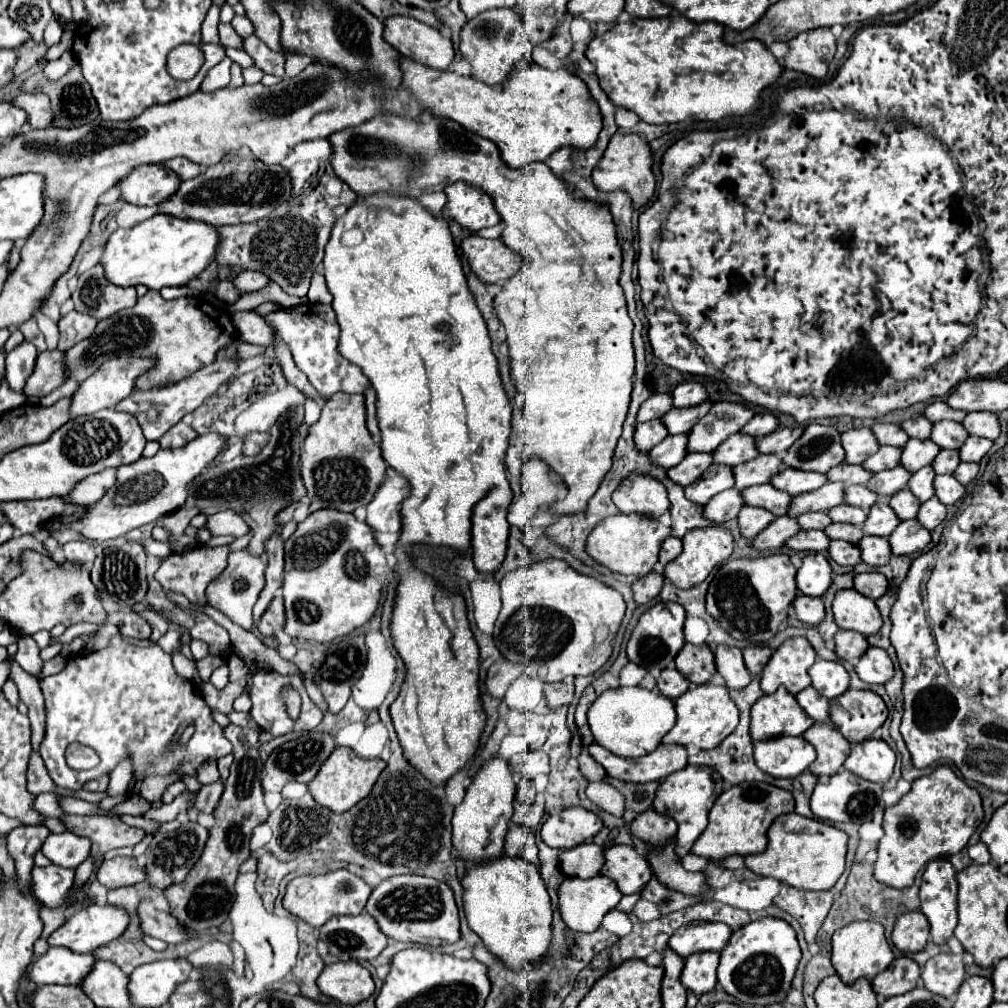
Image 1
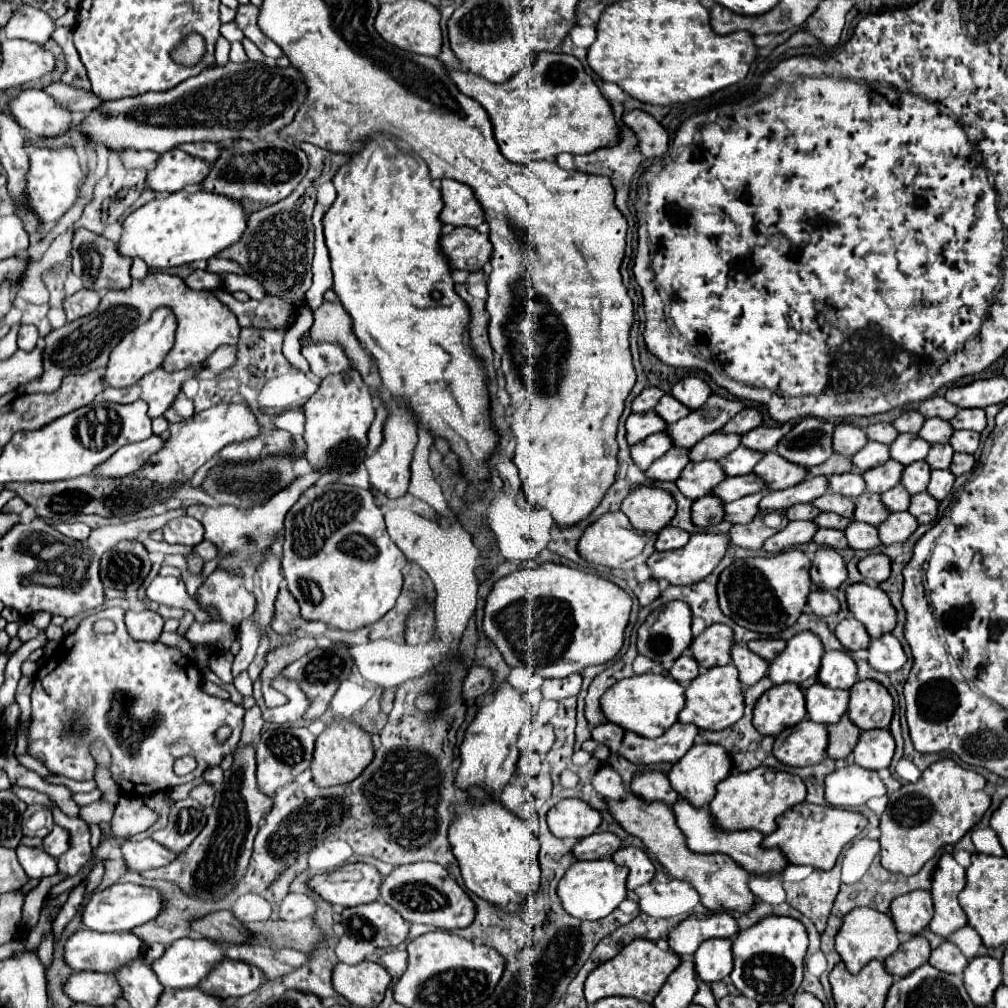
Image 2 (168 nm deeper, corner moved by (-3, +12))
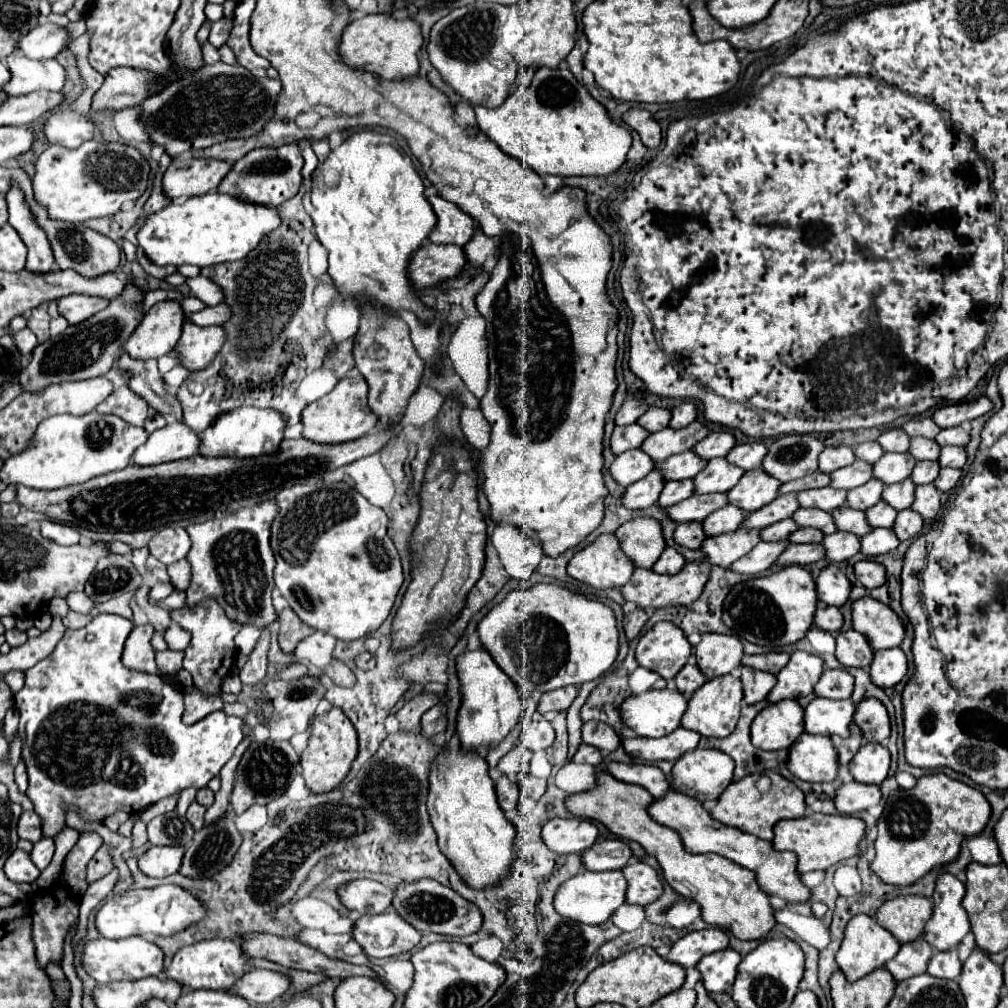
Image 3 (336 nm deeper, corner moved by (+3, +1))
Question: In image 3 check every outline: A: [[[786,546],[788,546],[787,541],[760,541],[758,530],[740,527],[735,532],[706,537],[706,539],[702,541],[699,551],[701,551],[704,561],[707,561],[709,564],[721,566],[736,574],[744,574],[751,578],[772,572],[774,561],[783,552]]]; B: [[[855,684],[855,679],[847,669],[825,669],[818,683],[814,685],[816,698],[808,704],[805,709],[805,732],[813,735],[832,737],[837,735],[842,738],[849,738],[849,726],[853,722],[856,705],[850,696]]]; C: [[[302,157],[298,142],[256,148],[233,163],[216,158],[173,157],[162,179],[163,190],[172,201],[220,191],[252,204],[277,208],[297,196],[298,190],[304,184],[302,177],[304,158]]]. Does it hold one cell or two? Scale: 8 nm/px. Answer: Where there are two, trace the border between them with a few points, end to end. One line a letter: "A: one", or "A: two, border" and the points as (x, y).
A: two, border (761, 541), (743, 555), (726, 568)
B: two, border (817, 697), (833, 699), (849, 699)
C: two, border (233, 163), (216, 188), (217, 190)

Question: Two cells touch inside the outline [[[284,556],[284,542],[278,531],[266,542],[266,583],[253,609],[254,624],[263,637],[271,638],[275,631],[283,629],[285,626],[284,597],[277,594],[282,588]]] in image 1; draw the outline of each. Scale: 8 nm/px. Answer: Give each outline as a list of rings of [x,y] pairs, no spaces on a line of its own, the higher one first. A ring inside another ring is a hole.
[[[276,532],[266,542],[267,567],[265,569],[265,587],[261,590],[253,609],[253,621],[257,624],[274,596],[281,591],[284,572],[284,542],[280,532]]]
[[[281,594],[274,596],[270,605],[263,613],[261,620],[258,621],[256,627],[263,637],[271,638],[275,631],[283,629],[286,622],[284,597]]]

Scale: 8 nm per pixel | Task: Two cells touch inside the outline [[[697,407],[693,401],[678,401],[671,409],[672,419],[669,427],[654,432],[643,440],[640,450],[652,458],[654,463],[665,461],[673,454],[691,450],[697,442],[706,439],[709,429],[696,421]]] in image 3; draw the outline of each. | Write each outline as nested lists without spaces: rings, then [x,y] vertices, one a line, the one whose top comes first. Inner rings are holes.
[[[685,400],[678,401],[674,409],[671,409],[672,419],[669,427],[674,430],[681,430],[686,428],[692,422],[696,421],[697,407],[693,401]]]
[[[698,421],[692,422],[681,430],[666,427],[659,432],[649,434],[646,440],[643,440],[640,450],[650,456],[654,463],[658,463],[665,461],[668,457],[673,457],[673,454],[691,450],[697,442],[706,439],[708,434],[708,427]]]

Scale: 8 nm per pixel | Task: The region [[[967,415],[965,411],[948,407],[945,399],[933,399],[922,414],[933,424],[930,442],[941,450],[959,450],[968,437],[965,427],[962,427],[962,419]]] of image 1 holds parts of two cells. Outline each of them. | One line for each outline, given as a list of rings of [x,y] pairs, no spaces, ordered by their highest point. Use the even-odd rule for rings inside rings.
[[[933,399],[924,410],[922,416],[929,419],[932,424],[938,421],[950,420],[962,423],[962,419],[968,415],[965,411],[953,410],[947,406],[945,399]]]
[[[950,420],[938,421],[930,431],[930,442],[941,450],[959,450],[967,437],[962,423]]]

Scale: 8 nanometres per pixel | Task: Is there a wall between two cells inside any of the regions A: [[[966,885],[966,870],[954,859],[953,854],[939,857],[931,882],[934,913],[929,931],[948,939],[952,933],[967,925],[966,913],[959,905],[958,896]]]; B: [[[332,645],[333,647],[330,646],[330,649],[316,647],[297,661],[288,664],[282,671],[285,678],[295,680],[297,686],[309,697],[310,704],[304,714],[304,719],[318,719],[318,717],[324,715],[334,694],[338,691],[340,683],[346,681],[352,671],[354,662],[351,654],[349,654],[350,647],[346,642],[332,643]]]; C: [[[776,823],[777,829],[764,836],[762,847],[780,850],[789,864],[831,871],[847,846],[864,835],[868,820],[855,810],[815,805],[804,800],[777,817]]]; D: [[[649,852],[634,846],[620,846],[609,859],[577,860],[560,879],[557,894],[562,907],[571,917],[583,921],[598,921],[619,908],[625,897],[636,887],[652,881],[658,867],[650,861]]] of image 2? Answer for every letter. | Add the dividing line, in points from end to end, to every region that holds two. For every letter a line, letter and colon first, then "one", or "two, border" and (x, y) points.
A: one
B: one
C: one
D: two, border (611, 857), (615, 862), (624, 865), (628, 869), (626, 887), (630, 892)

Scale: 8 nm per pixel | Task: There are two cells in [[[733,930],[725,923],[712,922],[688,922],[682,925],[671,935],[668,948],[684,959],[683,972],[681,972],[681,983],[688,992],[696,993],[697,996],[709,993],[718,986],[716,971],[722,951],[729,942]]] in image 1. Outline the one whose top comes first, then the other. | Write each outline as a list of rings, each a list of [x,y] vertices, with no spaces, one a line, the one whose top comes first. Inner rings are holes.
[[[690,921],[671,935],[667,947],[685,960],[702,951],[722,951],[732,933],[725,923]]]
[[[702,951],[684,960],[680,979],[688,992],[700,996],[718,986],[716,971],[719,960],[720,952],[714,951]]]

